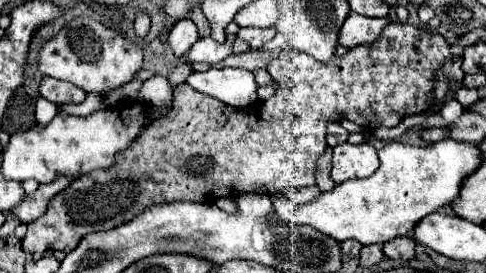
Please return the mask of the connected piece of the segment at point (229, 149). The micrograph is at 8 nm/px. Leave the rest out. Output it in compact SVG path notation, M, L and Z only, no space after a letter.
M390 21L386 27L384 27L384 33L372 43L372 45L360 45L360 47L354 47L350 49L346 55L342 57L332 57L332 61L328 63L322 63L322 61L316 61L314 57L308 57L306 53L300 53L300 51L294 51L294 49L286 49L282 51L282 55L278 59L274 59L270 65L268 65L268 73L272 75L272 79L278 81L278 91L268 99L268 101L258 101L256 105L250 105L248 109L232 109L230 105L224 105L220 101L216 101L214 97L204 97L202 93L196 93L190 85L182 83L174 89L174 103L172 103L172 109L170 113L152 123L150 129L144 129L140 133L140 137L132 143L132 149L126 149L124 153L120 153L116 157L116 163L112 165L112 169L98 169L98 171L92 171L90 175L82 175L78 179L74 179L68 189L60 191L54 199L52 199L52 205L48 205L46 213L28 223L28 231L22 239L22 249L26 253L52 253L52 251L62 251L62 253L70 253L72 249L76 249L76 245L80 243L80 239L84 235L88 235L90 231L108 231L108 229L114 229L122 223L128 223L132 217L136 217L138 213L142 213L146 207L150 205L156 205L156 203L172 203L172 201L198 201L198 203L208 203L208 201L214 201L218 197L238 197L240 193L266 193L266 195L274 195L274 193L282 193L286 189L304 189L304 187L312 187L316 185L316 169L318 169L318 159L320 155L324 153L326 149L326 127L328 123L340 123L342 119L348 119L348 121L354 121L358 123L360 127L380 127L380 125L386 125L386 127L394 127L398 125L404 117L408 115L416 115L420 113L422 109L426 109L428 105L428 99L430 99L430 91L432 91L432 85L434 85L434 73L436 69L448 61L450 57L450 51L452 45L438 33L430 33L418 25L412 25L412 23L396 23L396 21Z

